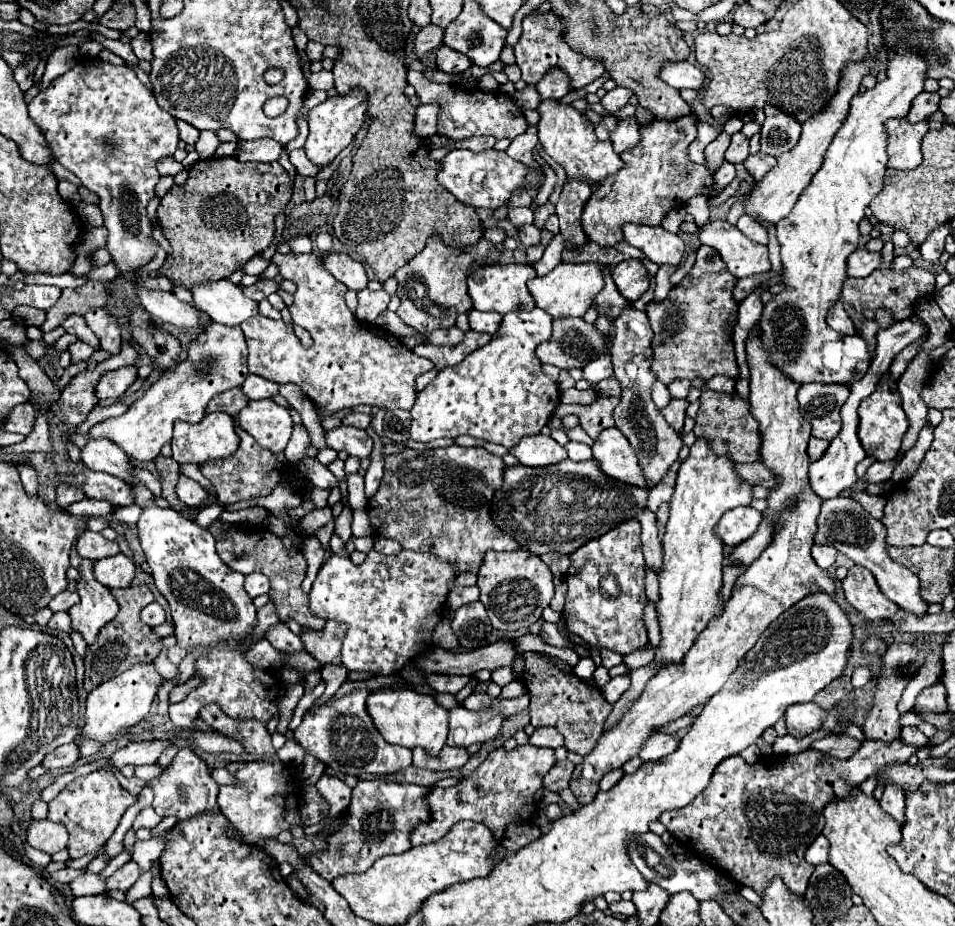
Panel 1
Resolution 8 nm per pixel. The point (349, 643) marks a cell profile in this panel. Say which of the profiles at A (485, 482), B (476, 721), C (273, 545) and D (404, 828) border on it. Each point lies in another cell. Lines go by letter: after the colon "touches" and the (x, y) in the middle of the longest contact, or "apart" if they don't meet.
A: touches (434, 555)
B: apart
C: touches (311, 612)
D: apart

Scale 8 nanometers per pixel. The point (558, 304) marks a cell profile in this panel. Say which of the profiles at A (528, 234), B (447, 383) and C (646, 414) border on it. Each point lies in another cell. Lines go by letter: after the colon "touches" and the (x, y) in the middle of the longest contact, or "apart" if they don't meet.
A: apart
B: touches (544, 310)
C: apart

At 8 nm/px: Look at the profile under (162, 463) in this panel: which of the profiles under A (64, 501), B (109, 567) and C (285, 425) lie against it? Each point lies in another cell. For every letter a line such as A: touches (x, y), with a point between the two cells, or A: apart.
A: apart
B: apart
C: apart

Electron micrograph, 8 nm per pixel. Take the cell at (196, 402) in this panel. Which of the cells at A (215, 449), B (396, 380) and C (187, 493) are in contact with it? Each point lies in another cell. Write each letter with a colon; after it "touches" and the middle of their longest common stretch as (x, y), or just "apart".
A: touches (186, 422)
B: touches (247, 348)
C: apart

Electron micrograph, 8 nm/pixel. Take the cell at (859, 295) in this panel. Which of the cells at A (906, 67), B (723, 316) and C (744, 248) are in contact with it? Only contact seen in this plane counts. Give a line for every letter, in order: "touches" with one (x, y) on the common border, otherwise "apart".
A: touches (842, 287)
B: apart
C: apart

